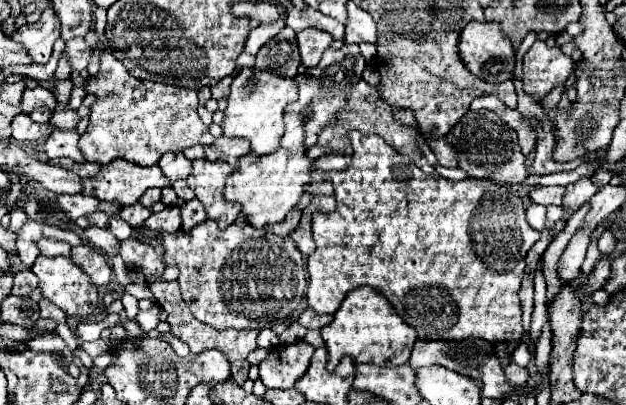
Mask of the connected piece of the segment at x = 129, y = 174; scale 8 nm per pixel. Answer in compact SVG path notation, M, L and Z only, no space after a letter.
M115 159L107 165L101 165L99 175L83 179L83 195L93 195L99 201L115 203L119 209L127 205L135 205L149 187L169 187L171 183L153 167L139 167L125 159Z

